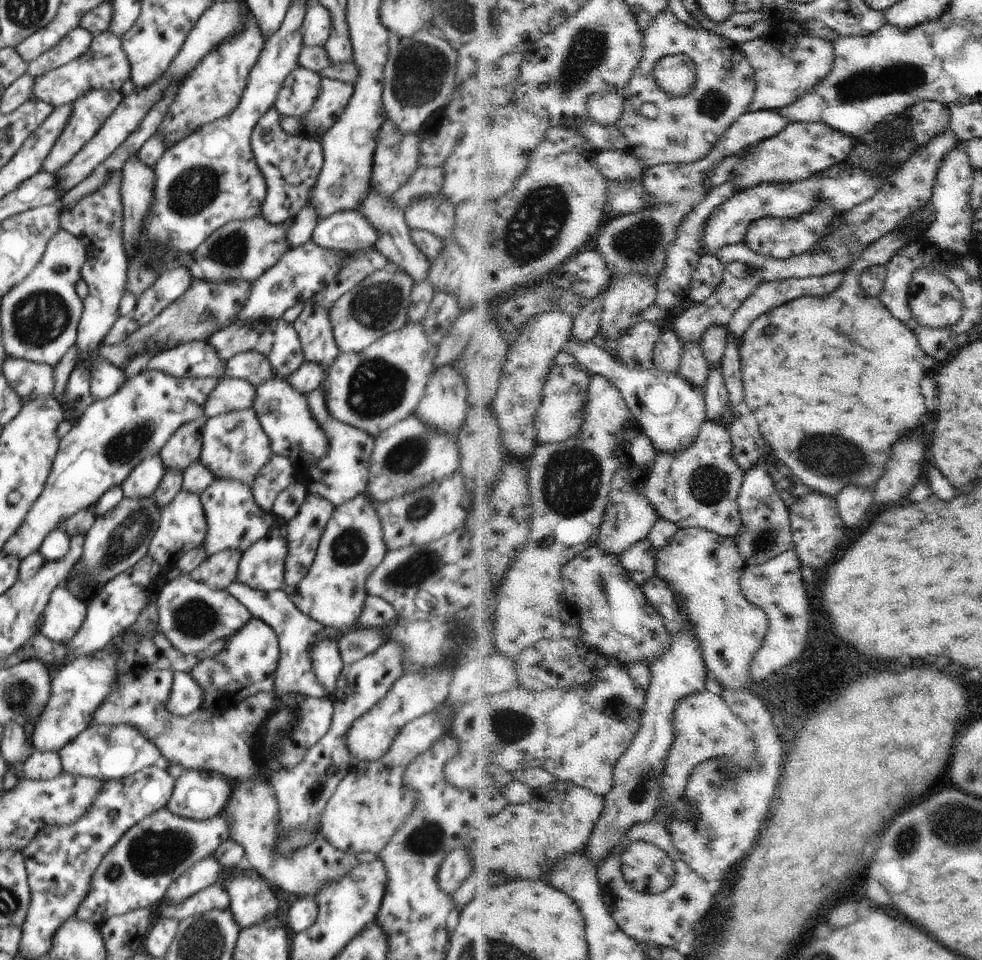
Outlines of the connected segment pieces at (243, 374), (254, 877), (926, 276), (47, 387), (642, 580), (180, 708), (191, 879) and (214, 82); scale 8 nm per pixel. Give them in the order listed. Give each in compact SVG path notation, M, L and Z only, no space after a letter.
M254 351L240 352L232 356L226 364L226 374L247 380L254 386L276 378L276 370L273 370L272 364L265 356Z
M245 866L236 868L222 880L222 886L230 896L229 909L240 930L278 916L278 900L273 888L266 884L264 878L260 878L256 870Z
M923 268L914 274L910 284L910 308L920 326L928 328L951 327L963 318L966 292L951 277L940 274L940 271Z
M6 355L3 374L23 402L44 398L54 392L54 369L49 364Z
M648 537L632 547L622 557L621 565L630 572L630 576L641 586L646 586L656 578L659 567L659 549Z
M175 672L173 678L172 692L166 702L166 708L172 716L188 716L196 709L204 698L202 688L192 680L189 672Z
M214 855L208 856L202 862L196 862L188 872L184 872L178 880L170 884L163 901L166 904L182 904L192 894L216 883L220 876L220 868L223 866L218 864Z
M248 9L248 20L246 20L244 30L236 38L226 40L220 46L216 46L216 50L208 52L200 60L200 64L194 68L194 72L181 84L178 94L174 96L172 104L168 106L168 112L164 116L164 120L160 122L154 136L164 136L166 148L169 149L176 146L180 140L184 140L184 136L194 132L196 128L202 128L204 124L210 124L212 120L216 120L220 116L222 118L228 116L240 104L248 75L266 42L267 40L262 38L256 18Z

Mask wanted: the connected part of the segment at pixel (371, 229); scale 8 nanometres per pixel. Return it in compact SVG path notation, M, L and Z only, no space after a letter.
M342 211L324 218L312 231L312 242L326 250L352 252L374 248L380 240L376 226L359 211Z

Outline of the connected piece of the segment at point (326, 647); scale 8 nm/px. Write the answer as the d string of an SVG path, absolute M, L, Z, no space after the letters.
M334 638L320 640L312 648L310 656L312 656L312 666L314 666L316 678L324 686L327 696L330 697L338 684L338 677L344 665L340 652L338 652L338 641Z

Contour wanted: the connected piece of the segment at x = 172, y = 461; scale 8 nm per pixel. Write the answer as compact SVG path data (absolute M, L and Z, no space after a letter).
M198 416L196 420L178 428L160 450L160 458L164 470L174 468L183 472L190 468L190 464L200 460L203 440L202 429L207 421L207 416Z

